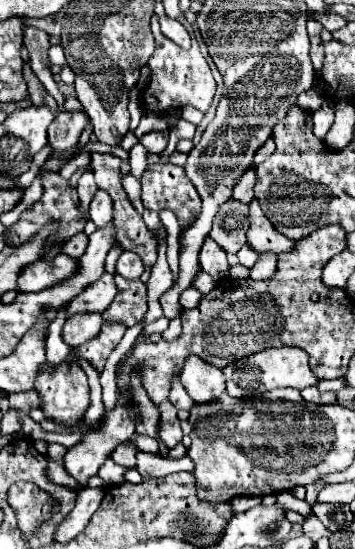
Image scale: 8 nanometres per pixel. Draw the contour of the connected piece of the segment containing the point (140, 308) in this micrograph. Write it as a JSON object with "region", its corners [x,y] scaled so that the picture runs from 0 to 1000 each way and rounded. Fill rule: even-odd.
{"region":[[[327,499],[332,536],[299,568],[287,568],[304,587],[344,587],[358,597],[389,590],[417,565],[414,526],[400,510],[355,510]]]}

